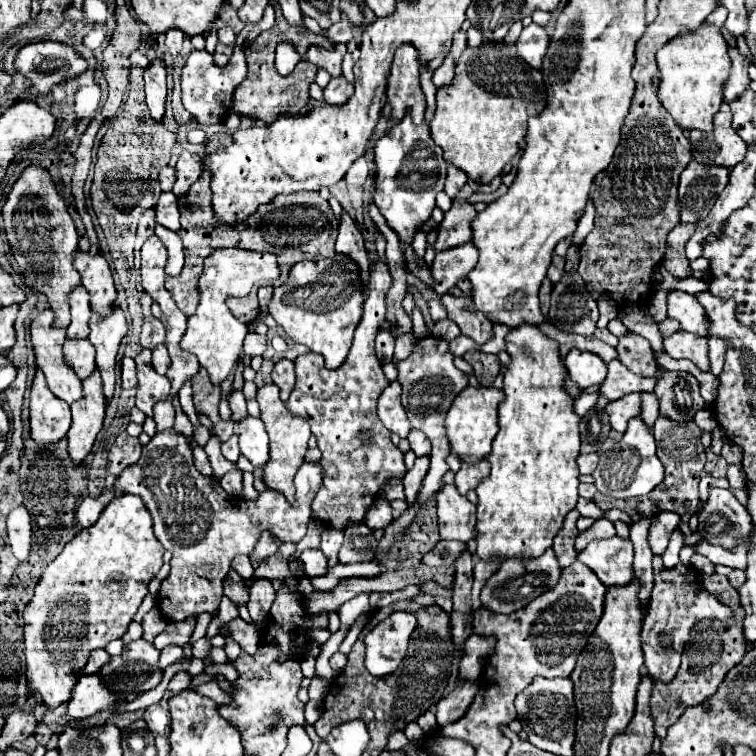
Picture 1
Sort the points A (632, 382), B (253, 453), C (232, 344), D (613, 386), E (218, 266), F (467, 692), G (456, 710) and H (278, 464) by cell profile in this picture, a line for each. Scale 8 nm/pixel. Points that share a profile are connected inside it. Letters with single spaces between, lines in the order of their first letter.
A D
B
C E
F G
H

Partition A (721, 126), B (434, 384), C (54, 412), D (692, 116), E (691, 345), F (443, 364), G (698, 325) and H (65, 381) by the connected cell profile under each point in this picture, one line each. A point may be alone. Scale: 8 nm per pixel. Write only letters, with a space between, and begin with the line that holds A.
A
B F
C
D
E
G
H

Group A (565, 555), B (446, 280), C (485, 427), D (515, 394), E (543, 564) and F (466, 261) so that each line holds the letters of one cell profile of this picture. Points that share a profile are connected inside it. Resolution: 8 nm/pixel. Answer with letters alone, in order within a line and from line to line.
A
B F
C
D
E

